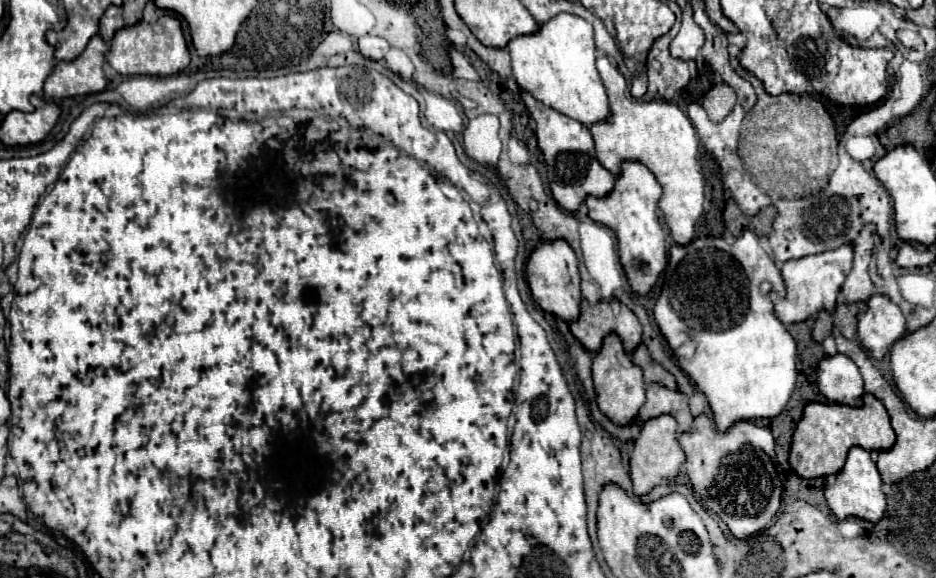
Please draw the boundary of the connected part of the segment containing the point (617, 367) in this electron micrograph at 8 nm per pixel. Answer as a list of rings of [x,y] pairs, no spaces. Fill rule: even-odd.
[[[612,332],[604,338],[600,352],[592,360],[592,378],[594,378],[598,408],[618,426],[630,424],[630,420],[638,416],[638,410],[644,404],[646,384],[644,384],[644,378],[642,378],[642,370],[630,360],[626,350],[622,348],[622,342],[620,342],[618,334]],[[600,400],[602,400],[602,406],[600,406]]]

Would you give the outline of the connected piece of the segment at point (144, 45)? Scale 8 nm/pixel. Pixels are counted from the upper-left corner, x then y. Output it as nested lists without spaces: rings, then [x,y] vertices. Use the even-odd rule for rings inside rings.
[[[160,16],[154,24],[138,22],[122,28],[114,36],[106,60],[122,76],[172,76],[190,64],[190,50],[180,20],[176,16]]]

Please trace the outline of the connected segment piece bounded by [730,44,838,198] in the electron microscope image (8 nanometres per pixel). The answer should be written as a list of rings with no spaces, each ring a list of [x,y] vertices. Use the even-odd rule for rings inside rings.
[[[730,44],[730,62],[734,62],[734,70],[750,80],[758,94],[756,106],[746,114],[740,126],[738,154],[744,162],[744,170],[770,198],[802,198],[824,190],[830,174],[838,166],[838,136],[830,114],[816,96],[790,92],[778,96],[768,94],[762,82],[740,64],[740,54],[742,48]]]

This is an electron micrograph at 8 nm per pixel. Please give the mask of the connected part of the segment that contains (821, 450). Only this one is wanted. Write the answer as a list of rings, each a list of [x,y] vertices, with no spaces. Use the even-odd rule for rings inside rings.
[[[864,394],[862,406],[844,406],[844,404],[822,404],[808,402],[804,414],[794,430],[792,448],[790,448],[790,466],[802,478],[820,478],[838,474],[842,470],[846,454],[852,446],[862,446],[864,450],[888,450],[894,446],[896,434],[890,424],[888,412],[880,400],[872,394]]]

